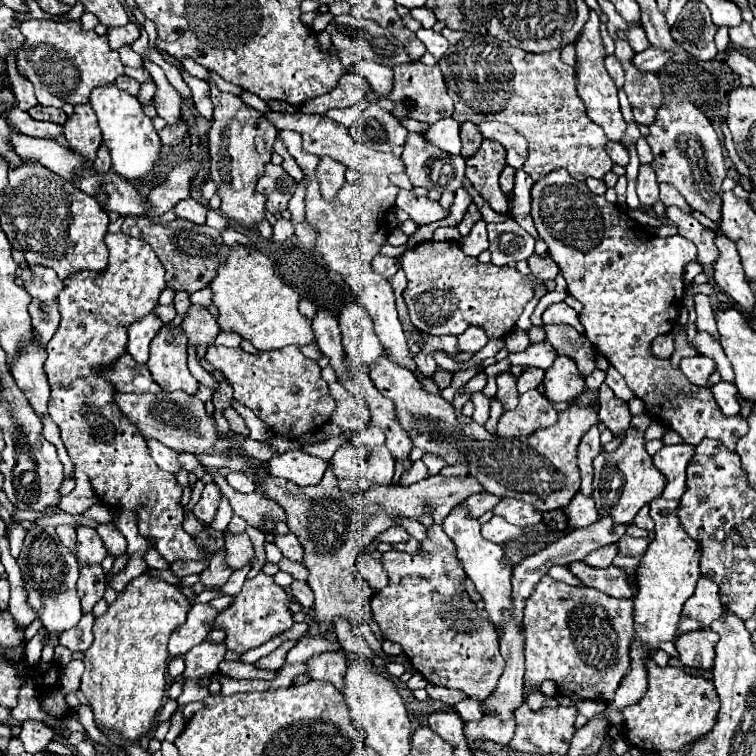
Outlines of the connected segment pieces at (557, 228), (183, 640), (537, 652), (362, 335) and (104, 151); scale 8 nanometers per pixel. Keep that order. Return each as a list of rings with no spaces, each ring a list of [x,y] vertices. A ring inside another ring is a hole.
[[[553,171],[545,179],[537,181],[531,191],[533,209],[531,217],[539,231],[539,237],[547,243],[549,255],[559,265],[559,273],[567,281],[567,291],[575,299],[583,303],[583,313],[579,315],[581,325],[585,327],[585,335],[601,351],[609,363],[625,377],[629,389],[637,399],[643,401],[645,411],[659,421],[663,421],[669,429],[679,433],[685,443],[699,445],[701,439],[717,439],[729,451],[735,451],[737,441],[749,431],[747,419],[741,415],[727,417],[715,403],[715,397],[709,389],[697,387],[689,383],[679,367],[673,367],[671,361],[659,361],[651,353],[651,343],[657,333],[669,333],[675,323],[679,309],[683,307],[685,297],[685,281],[683,267],[697,257],[697,249],[693,243],[681,235],[673,237],[655,237],[643,225],[639,227],[619,205],[607,203],[605,197],[593,195],[585,183],[577,183],[569,177],[567,171]]]
[[[195,603],[187,615],[187,621],[173,631],[169,641],[169,655],[171,657],[185,655],[191,647],[205,641],[207,633],[211,631],[211,623],[215,621],[217,615],[219,611],[213,609],[211,605]]]
[[[545,575],[525,605],[525,671],[523,696],[543,681],[553,681],[563,697],[571,701],[595,699],[611,703],[617,687],[631,669],[631,645],[635,639],[633,599],[613,599],[597,589],[571,587]]]
[[[353,301],[343,305],[339,313],[339,329],[343,337],[343,349],[355,363],[369,365],[381,357],[383,347],[373,331],[373,319],[361,307],[361,303]]]
[[[101,145],[97,151],[97,159],[93,163],[97,167],[97,173],[105,173],[111,169],[111,155],[109,155],[109,147]]]

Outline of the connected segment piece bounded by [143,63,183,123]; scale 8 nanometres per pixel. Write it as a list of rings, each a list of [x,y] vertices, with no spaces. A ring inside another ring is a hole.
[[[143,63],[143,67],[149,71],[149,75],[153,77],[155,85],[157,85],[155,105],[157,105],[159,117],[163,117],[167,123],[175,123],[177,121],[175,113],[181,113],[181,105],[183,105],[181,95],[169,85],[169,81],[165,79],[165,73],[161,71],[161,67],[157,67],[155,63]]]

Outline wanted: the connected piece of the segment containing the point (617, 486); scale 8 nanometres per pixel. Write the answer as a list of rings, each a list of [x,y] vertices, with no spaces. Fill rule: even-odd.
[[[641,413],[631,419],[629,429],[625,431],[625,441],[613,451],[613,453],[599,453],[593,459],[595,467],[595,479],[593,479],[593,499],[597,503],[597,511],[601,517],[613,515],[617,523],[633,523],[637,511],[659,497],[665,489],[665,477],[661,471],[653,465],[653,457],[645,451],[645,439],[643,433],[651,425],[651,417]]]

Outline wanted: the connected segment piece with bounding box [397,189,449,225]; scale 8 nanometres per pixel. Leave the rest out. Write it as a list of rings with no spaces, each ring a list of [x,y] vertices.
[[[403,189],[397,195],[397,207],[407,211],[417,225],[427,225],[449,217],[449,211],[443,209],[437,201],[431,201],[429,197],[417,197],[415,193]]]

